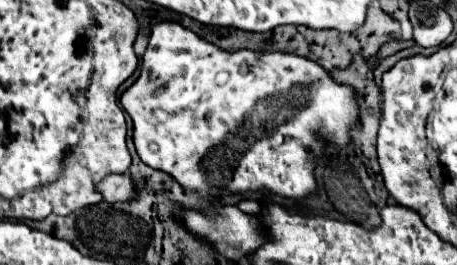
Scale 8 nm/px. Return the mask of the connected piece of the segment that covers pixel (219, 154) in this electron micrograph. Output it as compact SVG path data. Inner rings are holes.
M159 22L153 26L149 46L143 54L139 78L121 94L121 106L133 120L133 142L135 142L137 154L143 160L143 164L169 174L183 188L185 194L199 194L199 196L209 194L213 200L219 200L219 202L225 196L235 196L235 194L245 194L245 192L271 192L271 194L291 200L295 206L303 206L305 200L309 200L311 196L317 194L315 166L317 166L317 162L327 158L323 144L331 142L337 146L347 146L353 142L353 132L361 128L357 90L351 88L349 84L335 82L331 72L327 72L321 66L321 62L311 60L307 56L289 54L289 52L251 52L251 50L229 52L229 50L223 50L223 48L207 42L205 38L197 36L195 32L181 26L179 22Z

